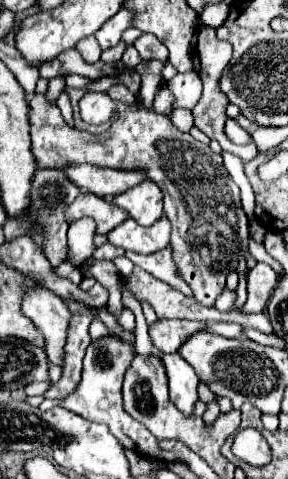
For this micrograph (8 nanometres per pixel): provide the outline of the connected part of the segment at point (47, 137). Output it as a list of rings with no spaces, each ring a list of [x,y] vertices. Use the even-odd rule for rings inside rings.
[[[36,94],[30,100],[30,134],[32,134],[32,148],[34,156],[38,156],[40,168],[60,168],[62,164],[94,164],[94,166],[106,166],[106,168],[118,168],[118,170],[142,170],[148,180],[156,182],[162,188],[164,194],[164,216],[172,224],[172,252],[174,260],[178,264],[180,276],[188,282],[188,286],[194,292],[194,298],[202,304],[212,308],[218,294],[222,292],[226,284],[228,270],[236,270],[240,254],[248,250],[248,218],[240,204],[240,190],[230,178],[230,174],[224,170],[222,156],[214,154],[208,144],[196,142],[188,132],[180,132],[166,116],[156,114],[154,110],[146,110],[142,106],[142,100],[136,100],[136,106],[124,106],[122,102],[114,102],[108,94],[86,94],[80,100],[80,114],[86,122],[110,122],[112,126],[108,132],[94,136],[94,134],[74,134],[74,130],[64,122],[64,118],[58,114],[58,108],[54,104],[48,104],[44,94]],[[114,112],[118,112],[118,118],[112,120]]]

